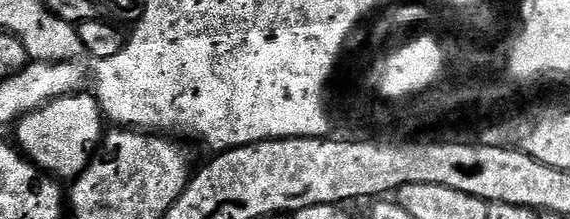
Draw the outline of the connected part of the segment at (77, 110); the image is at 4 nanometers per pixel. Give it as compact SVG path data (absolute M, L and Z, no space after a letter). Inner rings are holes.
M82 92L49 102L41 110L28 114L16 123L16 130L16 145L20 153L38 170L43 170L58 180L73 180L88 168L89 162L97 153L107 130L107 122L100 101L94 95L92 98L89 92Z

